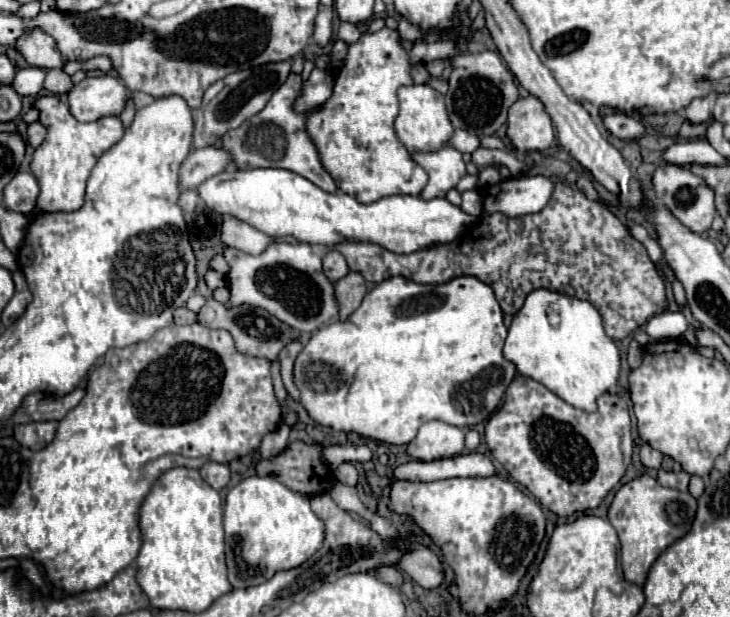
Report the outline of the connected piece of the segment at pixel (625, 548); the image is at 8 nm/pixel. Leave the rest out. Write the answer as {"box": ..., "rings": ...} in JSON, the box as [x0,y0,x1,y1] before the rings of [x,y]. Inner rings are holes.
{"box":[609,475,697,585],"rings":[[[643,475],[623,485],[609,507],[609,523],[617,529],[621,541],[621,567],[625,579],[635,585],[645,585],[647,573],[657,557],[677,539],[685,537],[697,513],[697,499],[691,493],[661,487],[653,477]]]}

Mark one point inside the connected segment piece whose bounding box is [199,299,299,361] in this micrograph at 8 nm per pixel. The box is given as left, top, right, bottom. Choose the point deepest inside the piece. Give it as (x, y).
(257, 333)

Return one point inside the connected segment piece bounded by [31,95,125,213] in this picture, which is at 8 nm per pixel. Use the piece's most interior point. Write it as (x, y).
(62, 163)

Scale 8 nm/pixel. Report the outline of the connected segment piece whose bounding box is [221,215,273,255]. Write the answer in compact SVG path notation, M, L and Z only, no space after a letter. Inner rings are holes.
M225 215L223 217L223 223L221 223L221 241L227 247L235 247L235 249L241 249L245 253L259 255L261 251L265 251L265 247L273 239L267 237L265 233L257 231L255 227L247 225L245 221L239 221L235 217Z

